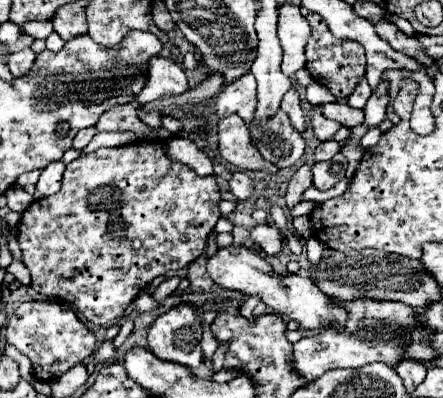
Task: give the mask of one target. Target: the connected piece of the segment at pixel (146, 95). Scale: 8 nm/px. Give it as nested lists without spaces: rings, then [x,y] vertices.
[[[156,56],[148,64],[148,82],[144,90],[136,96],[136,102],[146,104],[160,100],[168,94],[184,94],[188,90],[188,78],[180,64],[170,58]]]

